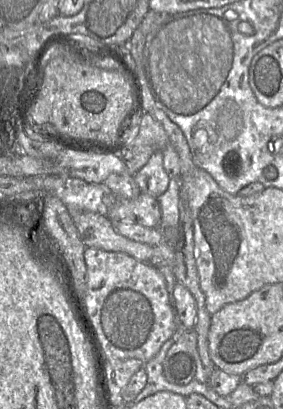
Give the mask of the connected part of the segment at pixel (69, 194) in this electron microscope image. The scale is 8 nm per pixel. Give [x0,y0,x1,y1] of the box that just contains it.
[53,177,105,217]

